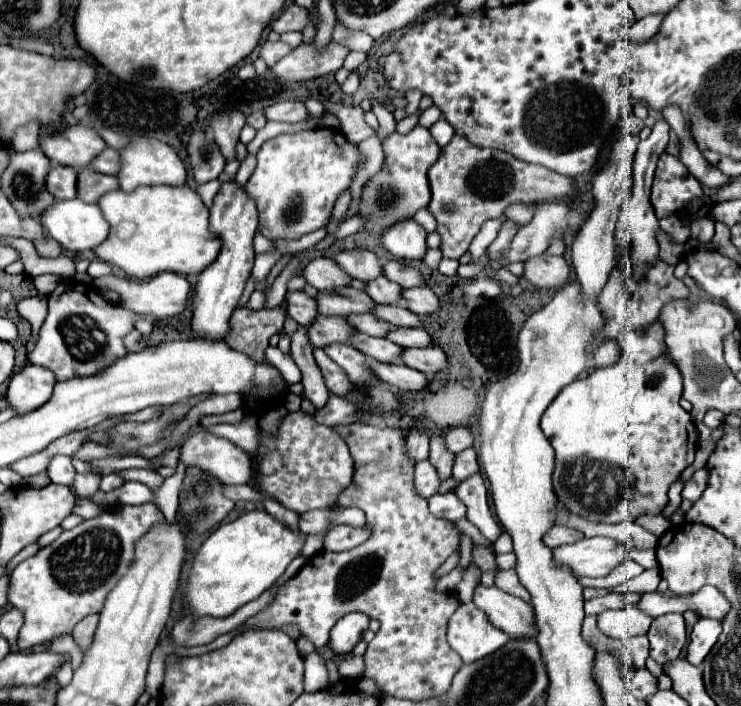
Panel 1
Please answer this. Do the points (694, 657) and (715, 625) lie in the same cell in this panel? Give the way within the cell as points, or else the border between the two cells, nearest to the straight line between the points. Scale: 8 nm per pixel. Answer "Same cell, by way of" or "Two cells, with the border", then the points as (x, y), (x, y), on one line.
Same cell, by way of (701, 651)

